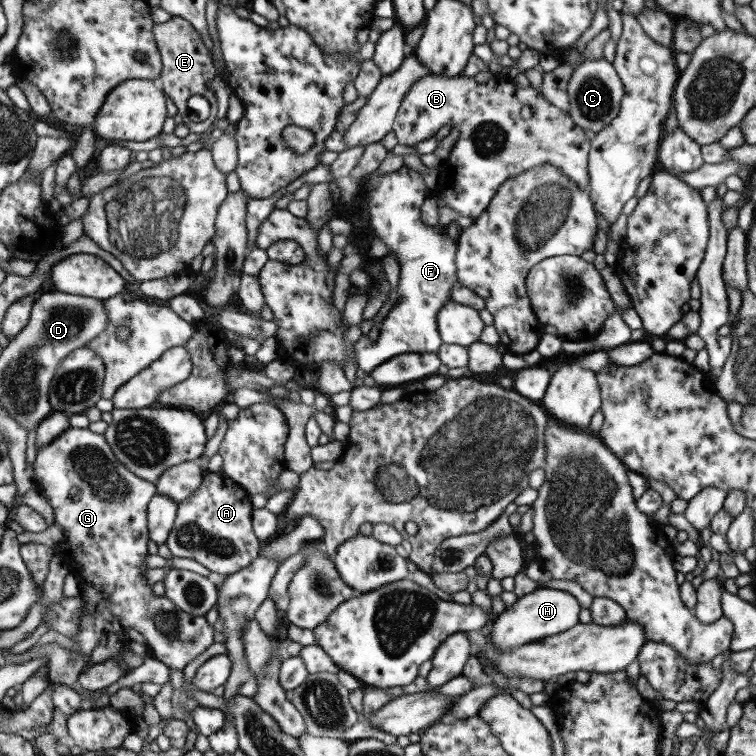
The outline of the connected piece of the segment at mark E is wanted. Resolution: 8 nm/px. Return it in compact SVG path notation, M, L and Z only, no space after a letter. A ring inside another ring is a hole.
M173 15L163 23L153 24L151 32L153 33L153 40L159 51L162 65L160 78L156 81L159 88L176 106L176 112L182 119L182 124L188 128L188 132L205 132L213 124L213 120L216 120L215 93L209 88L209 83L213 80L217 72L211 60L212 56L203 44L202 37L187 22L187 19ZM195 94L201 95L205 100L209 101L211 110L209 110L208 120L201 122L186 120L187 99Z

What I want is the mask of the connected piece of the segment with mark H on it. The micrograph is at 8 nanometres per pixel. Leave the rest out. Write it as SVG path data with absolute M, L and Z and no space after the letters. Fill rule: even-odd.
M538 587L515 599L515 603L503 609L492 621L491 631L486 638L499 652L513 650L515 646L537 642L542 638L554 636L569 630L578 623L581 608L575 598L561 590Z

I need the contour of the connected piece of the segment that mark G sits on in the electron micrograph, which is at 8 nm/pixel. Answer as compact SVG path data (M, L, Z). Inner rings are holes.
M68 427L64 432L61 432L52 442L41 446L37 450L37 455L35 455L35 461L32 464L34 482L37 488L42 492L43 496L47 498L47 502L54 512L53 518L55 524L63 528L65 531L65 540L55 546L53 549L53 556L57 556L65 562L65 566L71 568L71 573L74 577L78 579L80 583L79 594L81 595L81 620L79 620L79 630L71 636L73 639L73 646L69 649L69 652L76 656L78 653L89 655L93 648L97 646L99 637L101 634L114 632L122 636L125 636L125 632L128 628L133 628L137 632L141 633L143 636L143 641L146 648L151 652L153 658L159 660L167 666L177 670L183 670L186 664L189 664L193 658L197 659L197 656L201 654L204 650L207 650L208 646L213 644L213 627L207 623L204 615L197 616L191 615L187 612L179 610L168 598L164 595L157 596L154 595L151 590L151 585L145 584L145 578L143 578L143 573L147 571L145 566L145 555L147 555L147 540L148 540L148 530L146 527L146 506L151 500L152 495L156 493L156 487L151 485L141 478L136 478L133 474L130 474L113 456L109 446L106 444L104 437L99 434L94 434L90 432L87 428L71 428Z

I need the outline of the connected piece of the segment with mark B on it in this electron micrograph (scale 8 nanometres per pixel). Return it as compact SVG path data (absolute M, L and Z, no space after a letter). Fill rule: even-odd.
M427 75L421 76L401 99L395 115L392 131L397 139L397 149L401 146L415 146L419 141L425 140L442 126L448 125L450 128L457 127L459 136L457 142L453 144L453 174L455 178L449 180L449 186L441 195L445 207L458 212L465 218L479 217L489 205L493 194L497 188L511 176L517 176L525 170L549 162L553 164L563 176L567 176L579 190L585 190L588 184L587 156L589 152L590 140L586 139L582 128L577 126L567 113L560 108L555 108L547 102L533 88L517 88L509 82L495 82L488 80L478 84L473 78L463 75L459 77L446 78L443 76ZM529 108L530 118L525 118Z

